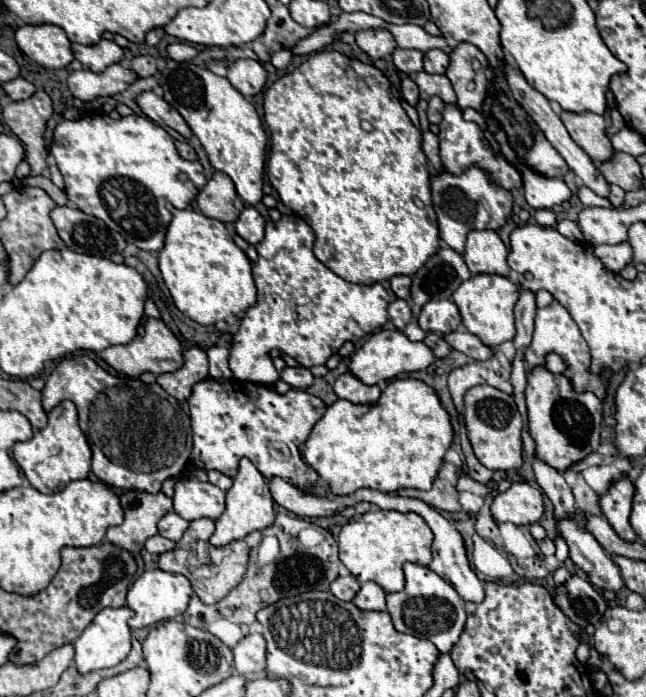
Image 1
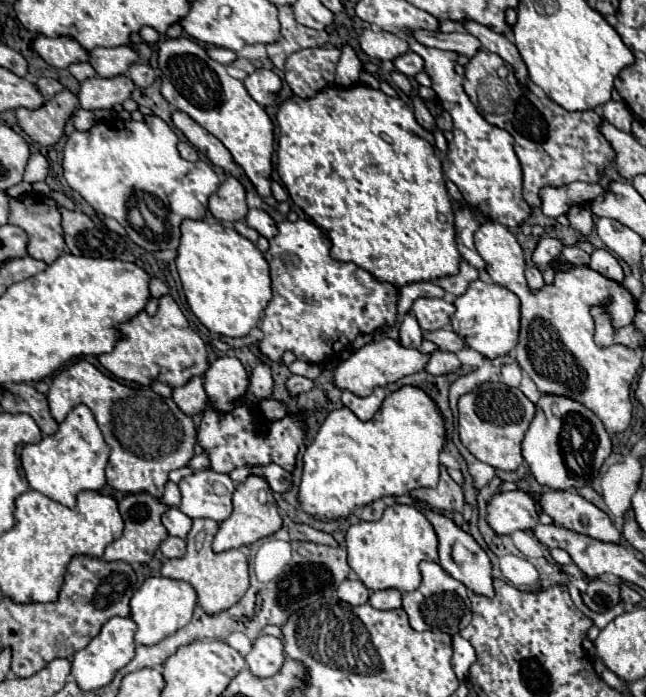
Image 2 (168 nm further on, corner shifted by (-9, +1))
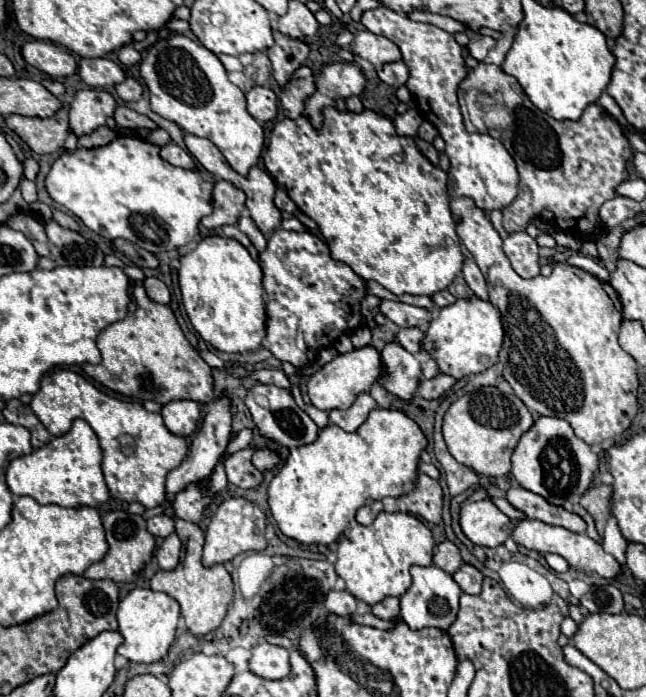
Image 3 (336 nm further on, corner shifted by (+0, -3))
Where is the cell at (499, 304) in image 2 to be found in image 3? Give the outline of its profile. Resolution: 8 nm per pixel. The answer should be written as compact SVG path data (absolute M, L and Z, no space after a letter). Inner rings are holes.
M472 295L470 299L458 299L456 303L440 309L440 313L432 319L426 331L422 349L438 361L440 371L452 375L454 379L462 379L466 375L490 369L498 361L502 339L504 329L500 311L496 311L490 301Z

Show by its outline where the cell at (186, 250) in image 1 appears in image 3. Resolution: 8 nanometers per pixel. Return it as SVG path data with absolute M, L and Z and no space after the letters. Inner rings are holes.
M204 237L194 251L180 259L178 281L190 323L206 343L226 353L256 351L264 339L262 269L244 245L226 237Z

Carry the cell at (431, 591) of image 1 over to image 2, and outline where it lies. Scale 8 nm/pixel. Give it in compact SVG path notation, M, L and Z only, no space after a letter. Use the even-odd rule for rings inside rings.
M421 561L421 575L423 581L421 585L403 595L403 609L409 615L409 623L415 631L445 631L449 635L457 635L461 633L471 619L471 603L469 603L469 595L467 595L467 587L453 579L439 563L433 561Z

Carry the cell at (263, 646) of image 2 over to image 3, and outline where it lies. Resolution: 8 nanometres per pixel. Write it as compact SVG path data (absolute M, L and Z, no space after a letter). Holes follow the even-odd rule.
M258 643L252 647L250 671L264 679L284 679L290 673L288 651L270 643Z

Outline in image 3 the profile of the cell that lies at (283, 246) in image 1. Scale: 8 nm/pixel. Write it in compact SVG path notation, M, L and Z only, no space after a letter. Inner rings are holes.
M276 229L270 239L268 247L260 253L260 267L262 267L262 287L266 291L266 337L264 347L280 361L288 361L294 367L312 365L322 349L334 347L338 335L352 333L364 325L364 317L360 311L360 301L368 295L366 281L354 275L346 263L334 261L330 257L328 245L308 233L308 231L286 231Z

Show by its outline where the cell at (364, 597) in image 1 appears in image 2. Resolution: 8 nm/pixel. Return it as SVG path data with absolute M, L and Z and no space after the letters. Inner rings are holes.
M385 589L385 591L373 591L369 597L369 605L375 609L399 609L401 607L401 593L397 589Z

